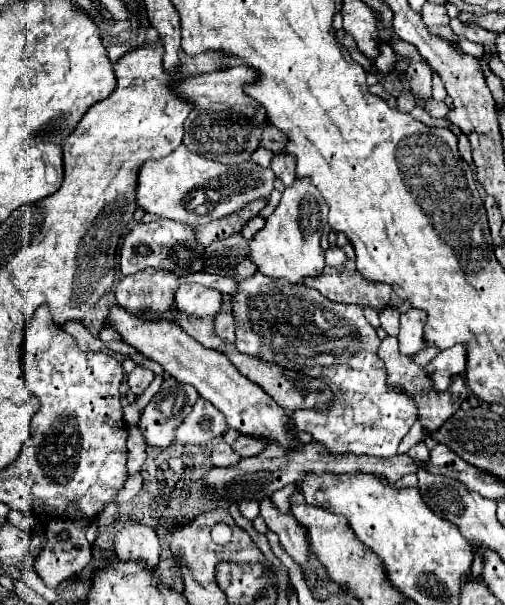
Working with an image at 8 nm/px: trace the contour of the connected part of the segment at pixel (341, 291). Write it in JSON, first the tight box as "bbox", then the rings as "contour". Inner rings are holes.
{"bbox":[304,233,392,311],"contour":[[[338,233],[338,239],[336,239],[336,245],[346,253],[346,263],[344,265],[338,265],[338,267],[324,267],[322,275],[318,277],[312,277],[312,279],[306,279],[304,285],[320,291],[324,297],[336,301],[336,303],[352,303],[352,305],[360,305],[360,307],[372,307],[376,311],[382,311],[384,307],[388,307],[390,303],[390,297],[392,297],[392,287],[390,285],[384,285],[384,283],[374,283],[374,281],[368,281],[364,279],[358,271],[356,271],[356,265],[354,265],[354,251],[352,251],[352,245],[348,243],[348,239],[344,235]]]}

